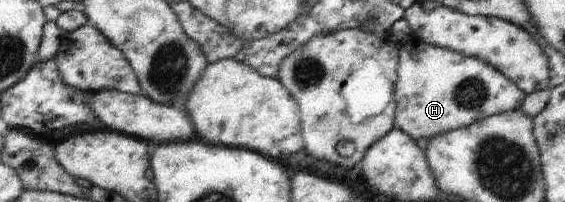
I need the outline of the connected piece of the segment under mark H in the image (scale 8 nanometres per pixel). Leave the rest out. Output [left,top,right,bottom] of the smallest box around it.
[394,37,525,140]

